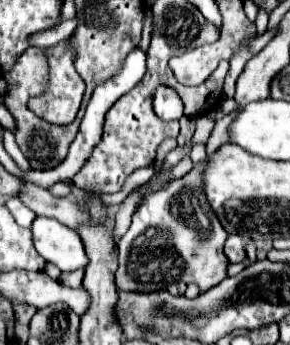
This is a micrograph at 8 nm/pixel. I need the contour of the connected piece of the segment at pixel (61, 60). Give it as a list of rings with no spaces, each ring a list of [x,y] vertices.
[[[65,41],[49,47],[51,85],[43,97],[31,99],[29,109],[49,123],[71,123],[79,111],[83,95],[83,79],[73,67],[73,51]]]

